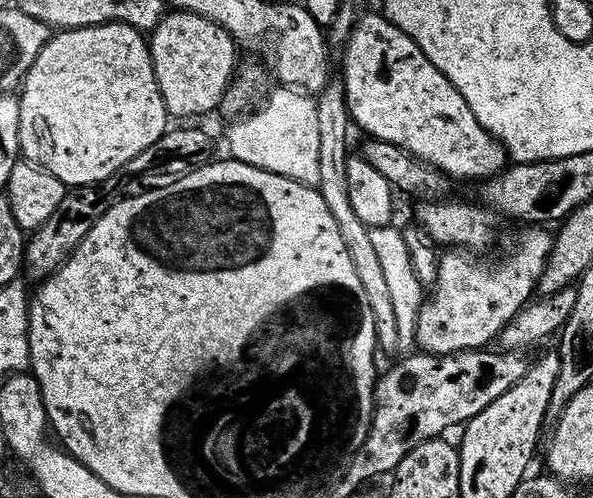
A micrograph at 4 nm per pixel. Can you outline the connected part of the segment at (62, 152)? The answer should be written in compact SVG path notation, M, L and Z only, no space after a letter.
M95 28L92 30L63 30L55 33L42 47L41 54L35 60L34 66L30 69L28 77L25 79L26 91L20 94L22 104L22 127L20 128L20 140L22 141L21 157L26 158L27 163L33 164L35 167L41 168L47 174L56 176L56 180L60 180L67 188L74 186L98 186L101 182L109 180L113 174L118 174L126 165L137 163L138 158L142 154L148 152L148 148L152 148L158 141L168 133L168 115L166 105L164 104L164 96L160 92L160 84L158 78L154 74L154 64L149 57L141 58L138 54L133 54L128 47L122 42L117 42L112 35L106 34L105 29Z

